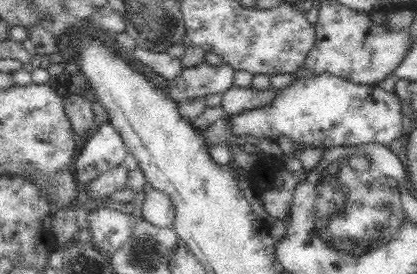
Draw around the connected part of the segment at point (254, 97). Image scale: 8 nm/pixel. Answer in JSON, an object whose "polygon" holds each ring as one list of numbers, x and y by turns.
{"polygon":[[250,86,248,88,230,88,224,93,222,100,222,108,224,109,224,117,230,115,238,115,245,110,252,110,265,105,270,105,276,98,278,90,268,88,265,90,254,90]]}

